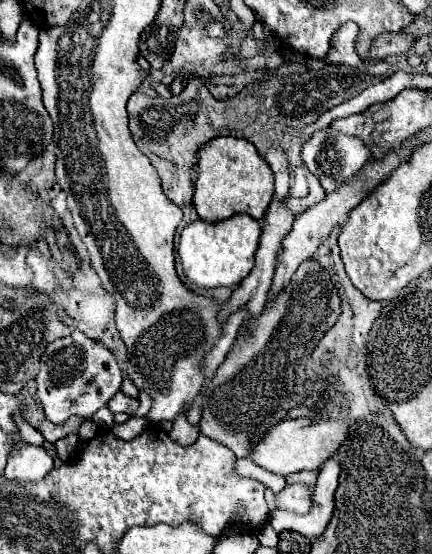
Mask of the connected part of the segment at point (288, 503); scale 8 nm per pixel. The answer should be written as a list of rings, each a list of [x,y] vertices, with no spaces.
[[[300,483],[286,485],[276,495],[276,503],[278,503],[278,509],[288,509],[298,515],[304,515],[310,511],[310,495],[312,495],[312,489],[306,485],[300,485]]]

